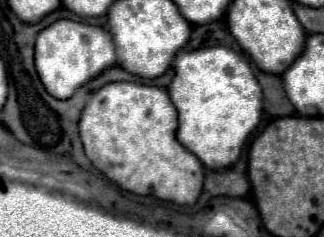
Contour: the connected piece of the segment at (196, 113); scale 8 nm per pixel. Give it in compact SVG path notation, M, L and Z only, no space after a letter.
M225 46L179 52L169 94L179 112L177 140L211 170L235 164L247 136L260 123L263 108L261 86L249 62Z

